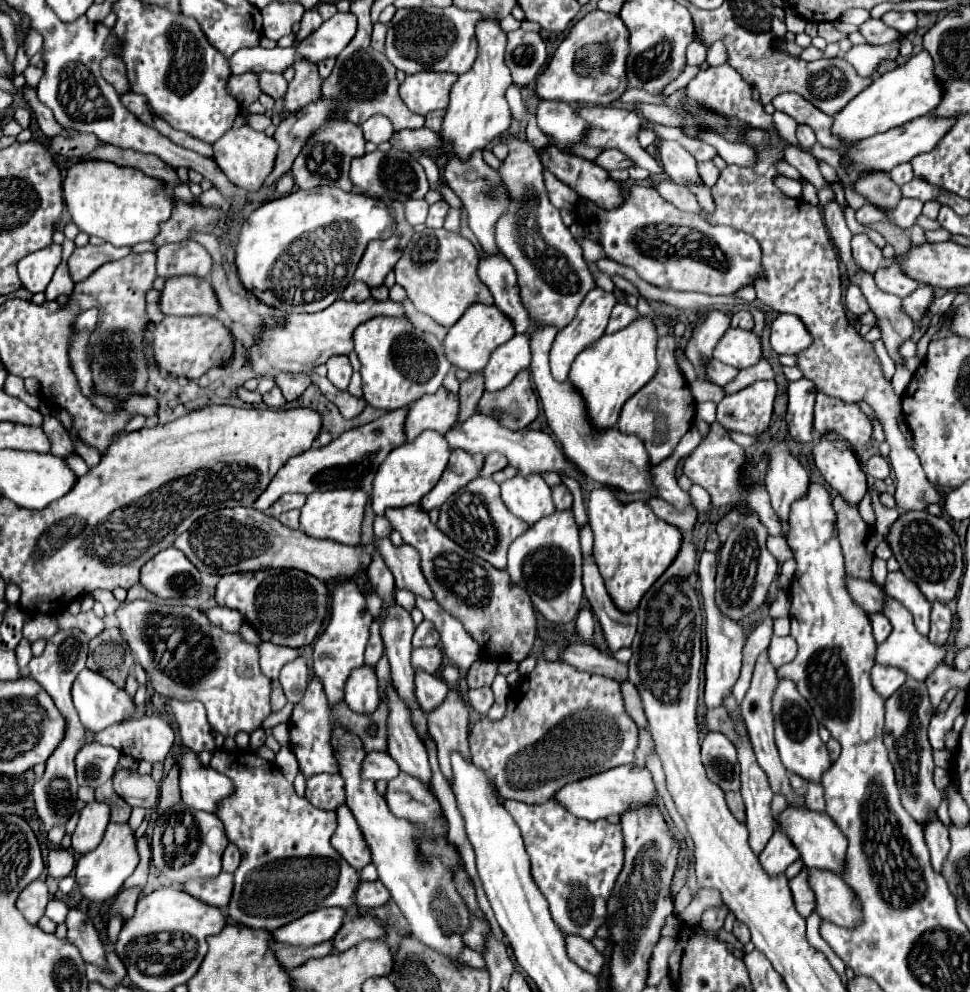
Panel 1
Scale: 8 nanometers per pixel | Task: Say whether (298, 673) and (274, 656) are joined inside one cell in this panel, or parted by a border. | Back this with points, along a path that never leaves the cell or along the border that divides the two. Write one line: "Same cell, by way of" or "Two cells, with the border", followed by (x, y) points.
Two cells, with the border (279, 680), (282, 668), (284, 666), (287, 666), (287, 663), (295, 662), (295, 659), (298, 659), (302, 655)

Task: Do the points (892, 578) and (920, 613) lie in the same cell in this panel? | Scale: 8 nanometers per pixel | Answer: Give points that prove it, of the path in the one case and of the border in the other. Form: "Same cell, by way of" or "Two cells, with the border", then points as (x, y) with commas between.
Same cell, by way of (904, 595)

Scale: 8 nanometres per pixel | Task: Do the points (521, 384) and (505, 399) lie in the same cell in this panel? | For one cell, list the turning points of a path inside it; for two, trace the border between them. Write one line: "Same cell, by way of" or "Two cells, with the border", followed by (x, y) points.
Same cell, by way of (513, 392)

